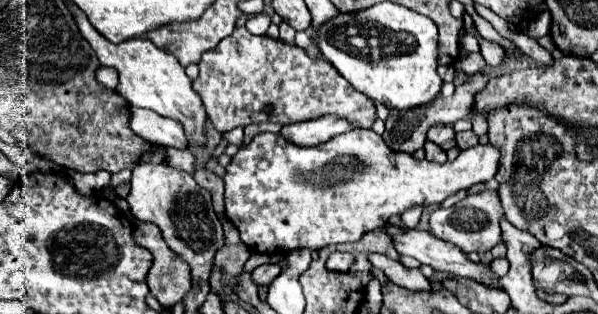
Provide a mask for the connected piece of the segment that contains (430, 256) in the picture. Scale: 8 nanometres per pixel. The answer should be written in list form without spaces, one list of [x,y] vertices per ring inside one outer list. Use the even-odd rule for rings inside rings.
[[[387,224],[385,226],[389,238],[393,240],[393,246],[399,254],[405,254],[405,256],[411,256],[415,260],[419,260],[421,264],[427,264],[431,266],[433,270],[439,270],[439,272],[447,272],[451,276],[457,276],[457,278],[473,278],[481,284],[489,284],[493,288],[499,288],[497,286],[497,276],[489,270],[489,266],[483,266],[483,264],[473,264],[461,250],[457,250],[457,246],[445,242],[445,240],[439,240],[435,238],[431,232],[421,232],[421,230],[403,230],[395,224]]]

